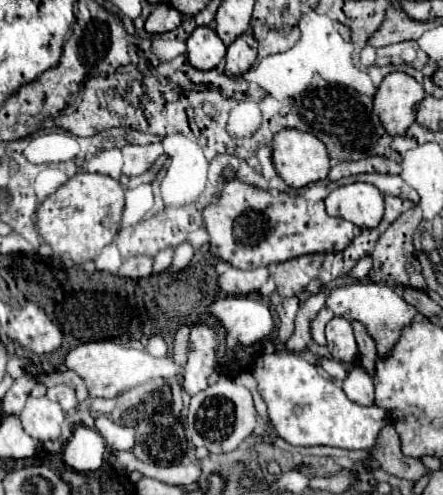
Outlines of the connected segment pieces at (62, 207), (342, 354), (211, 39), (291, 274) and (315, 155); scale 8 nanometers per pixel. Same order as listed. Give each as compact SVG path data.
M80 171L70 177L58 191L48 195L36 211L36 227L40 237L62 259L74 263L92 261L100 251L110 245L118 233L118 225L124 211L124 187L102 173Z
M334 317L326 325L326 339L328 339L328 349L332 353L332 359L342 361L346 365L356 361L358 347L352 335L352 325L344 317Z
M206 25L196 27L186 43L188 43L188 51L186 51L188 61L194 61L192 65L202 71L218 67L218 63L226 55L226 45L216 35L216 31Z
M312 253L278 263L272 271L272 279L276 281L276 291L282 297L292 297L298 291L304 291L306 285L318 277L324 259L326 253Z
M282 129L272 139L272 161L278 171L278 175L290 185L292 189L300 189L308 183L322 181L330 173L330 157L326 151L326 145L312 133L304 133L300 129Z

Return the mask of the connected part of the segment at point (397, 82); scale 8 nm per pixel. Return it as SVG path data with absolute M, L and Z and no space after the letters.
M394 71L382 79L374 95L374 113L390 135L400 135L416 121L416 109L424 97L422 83L408 73Z

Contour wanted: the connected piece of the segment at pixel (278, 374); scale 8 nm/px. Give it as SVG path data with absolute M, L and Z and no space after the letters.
M260 355L252 375L258 381L258 391L268 405L270 421L276 421L276 433L286 437L290 445L330 445L342 449L370 449L376 433L386 425L386 413L380 407L362 407L352 403L340 383L332 381L316 369L314 363L298 355Z

